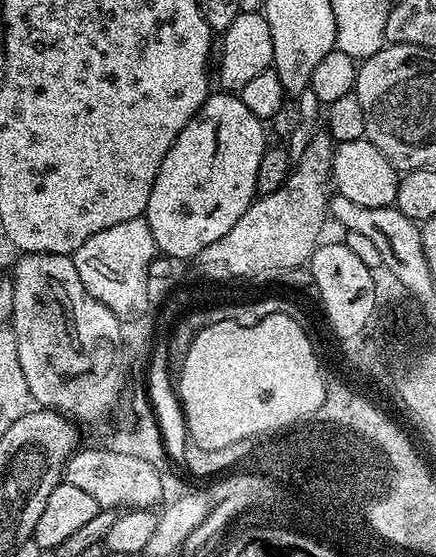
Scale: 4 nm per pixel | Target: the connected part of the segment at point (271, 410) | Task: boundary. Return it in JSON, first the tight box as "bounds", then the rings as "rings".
{"bounds":[178,313,320,449],"rings":[[[278,313],[249,326],[233,322],[212,324],[194,336],[178,383],[191,442],[204,449],[226,449],[240,440],[263,436],[269,427],[285,425],[294,416],[303,416],[320,404],[320,377],[315,366],[318,352],[312,347],[307,332],[294,319],[292,314]]]}

